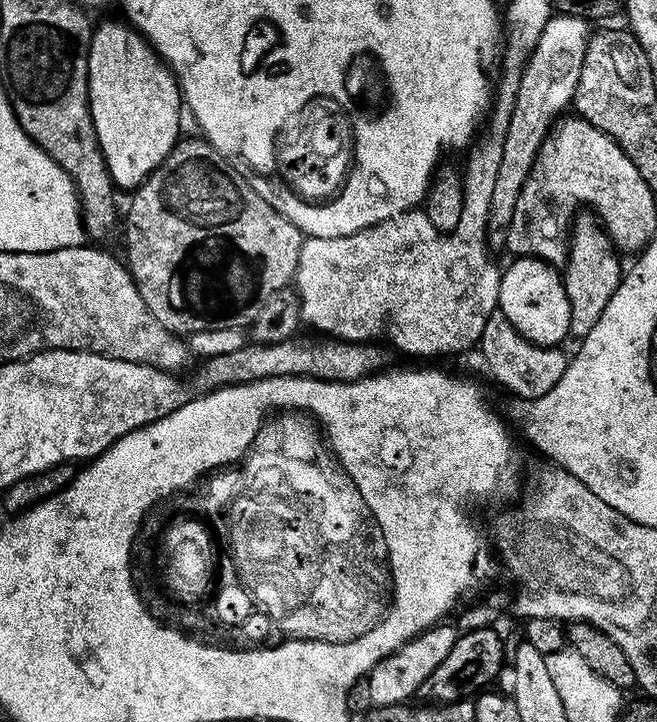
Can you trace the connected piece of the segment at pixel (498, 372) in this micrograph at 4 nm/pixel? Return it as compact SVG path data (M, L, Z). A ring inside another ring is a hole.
M499 310L490 314L490 318L486 318L486 327L482 330L482 338L478 345L478 352L484 355L493 378L506 391L512 392L508 394L521 400L533 400L554 390L558 378L566 374L566 366L570 359L569 353L564 353L564 350L560 346L530 342L522 334L518 334L514 326L510 326L508 319Z

